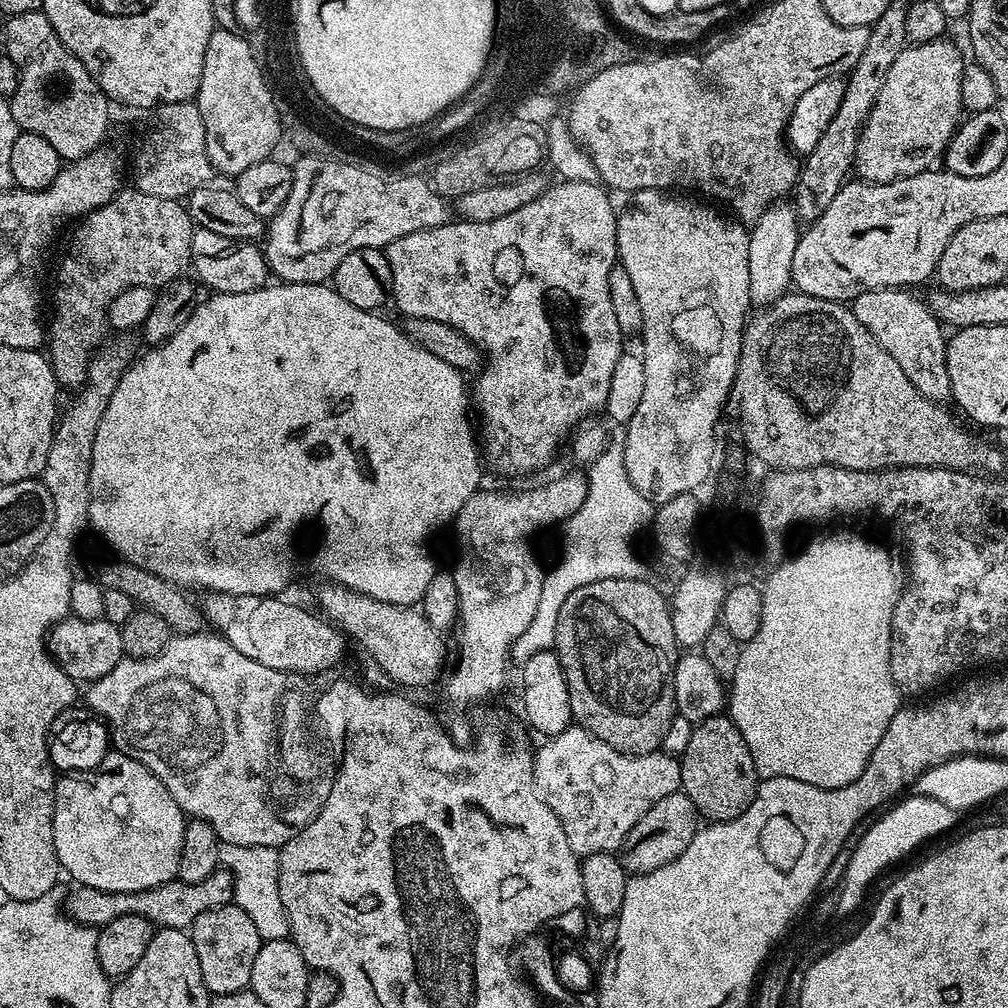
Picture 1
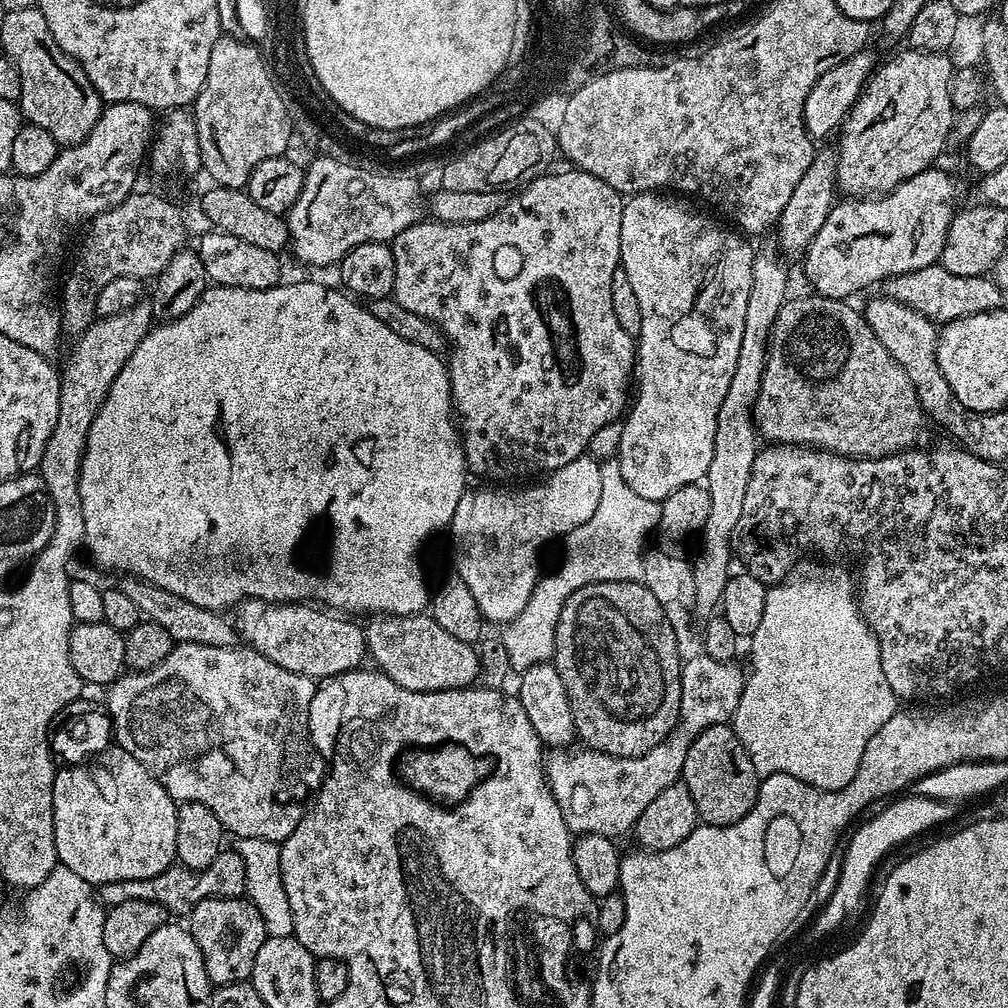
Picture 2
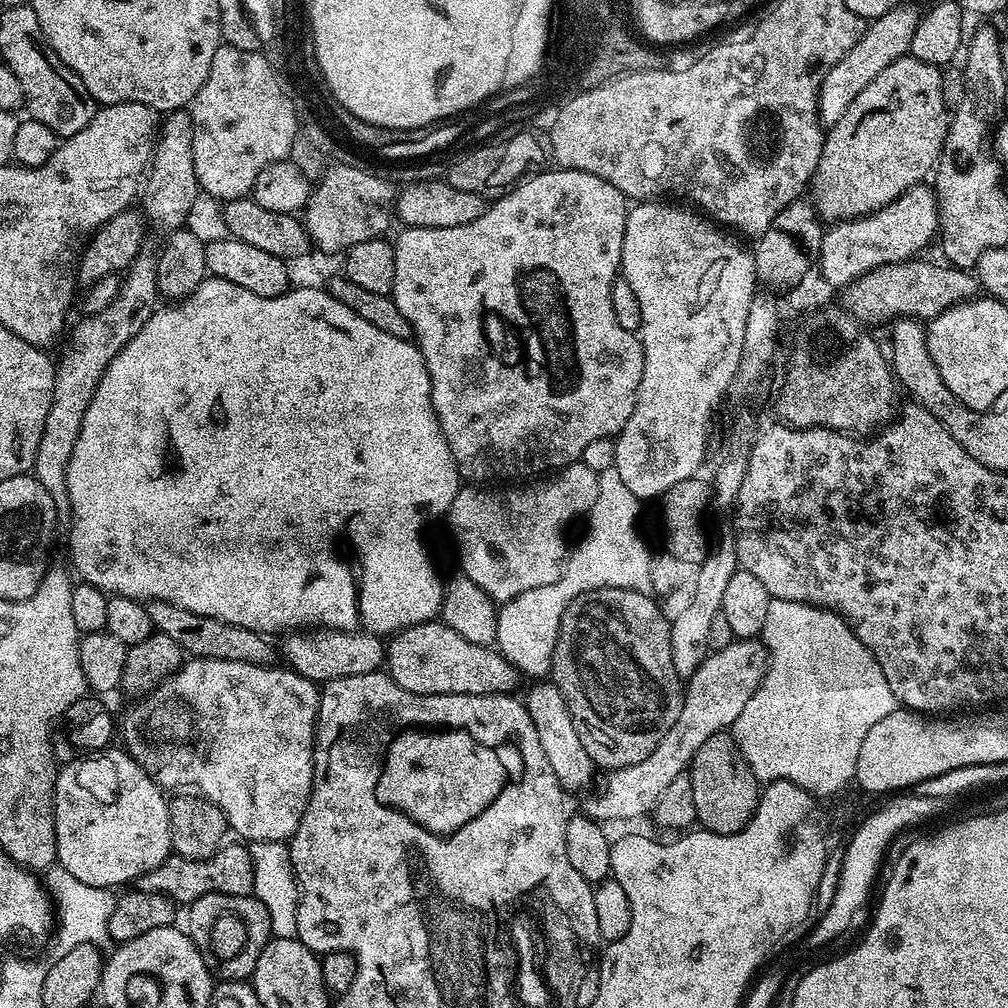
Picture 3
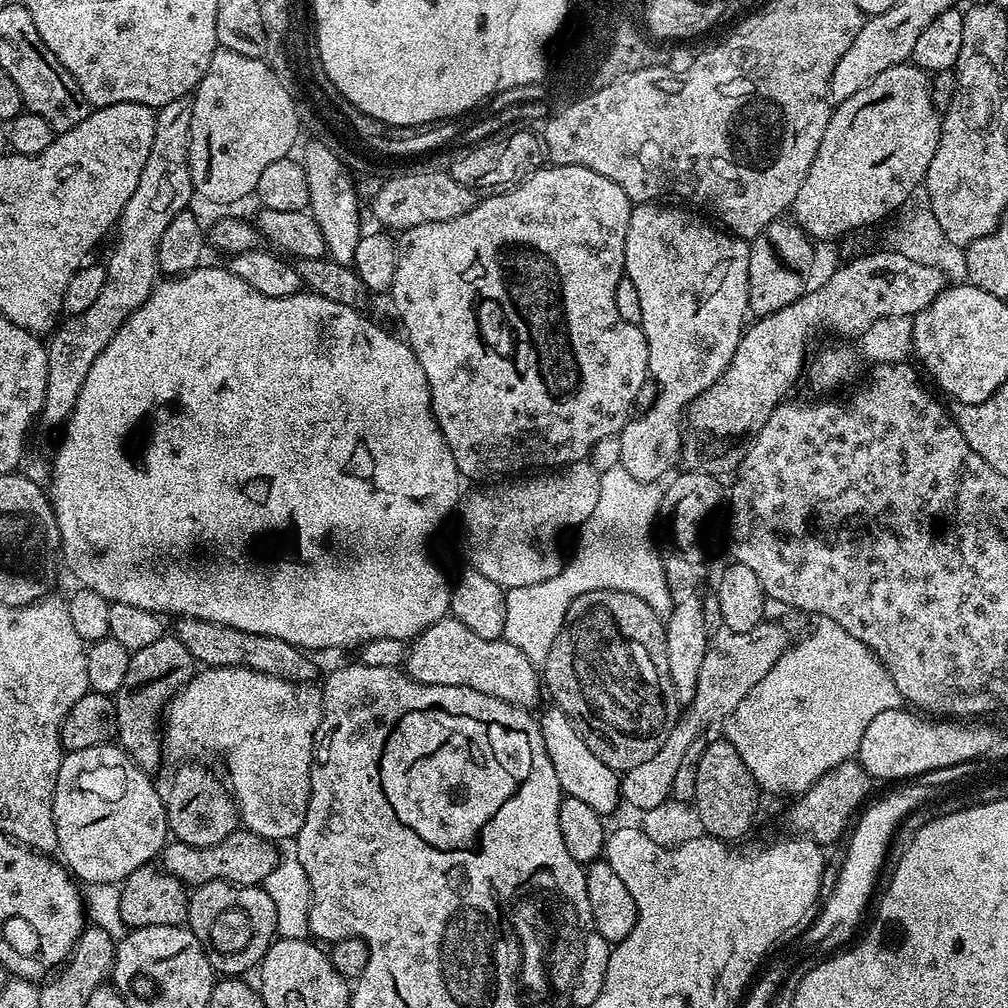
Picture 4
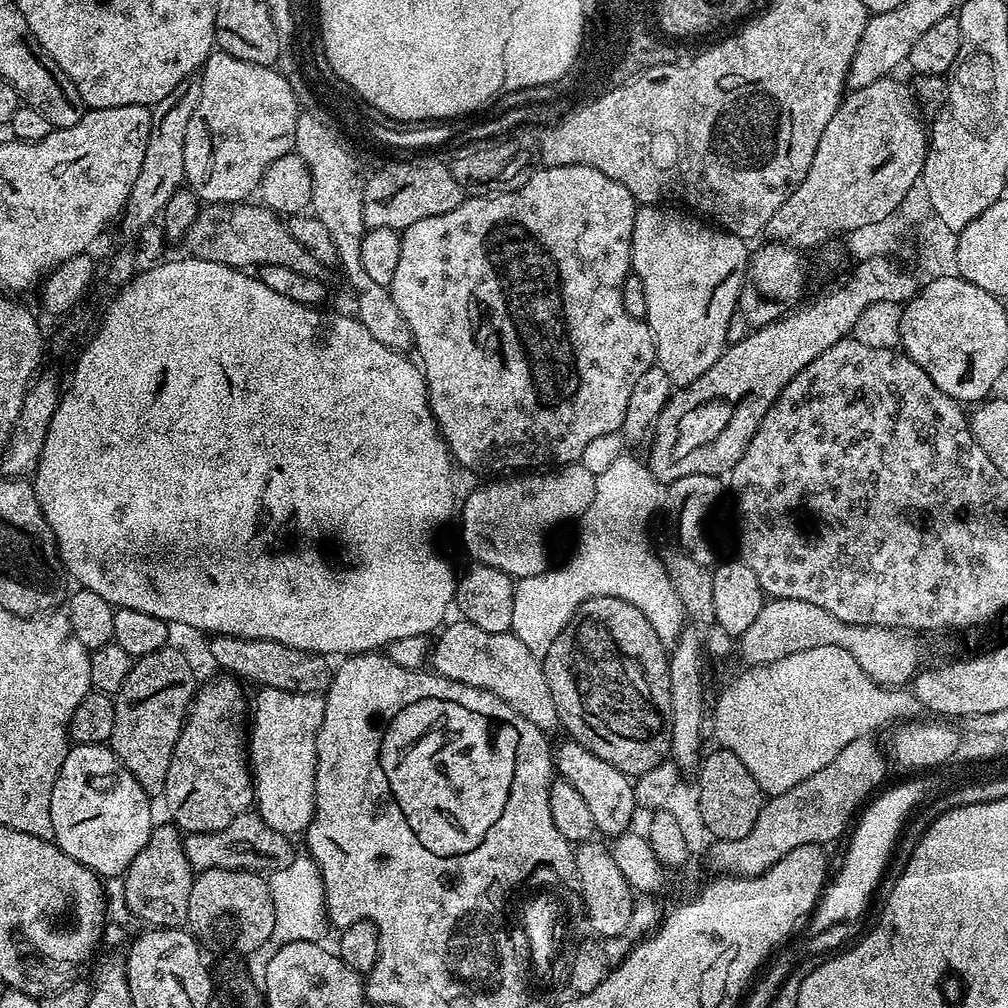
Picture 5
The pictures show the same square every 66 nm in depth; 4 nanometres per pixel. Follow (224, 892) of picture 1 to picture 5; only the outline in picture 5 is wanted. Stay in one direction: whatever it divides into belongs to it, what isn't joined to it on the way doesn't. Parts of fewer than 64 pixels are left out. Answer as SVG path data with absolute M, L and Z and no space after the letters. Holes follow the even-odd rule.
M255 811L243 812L226 830L218 832L193 832L183 837L184 853L190 866L197 872L214 870L242 870L271 874L290 866L297 858L297 849L292 849L293 841L278 830L270 830L264 819Z

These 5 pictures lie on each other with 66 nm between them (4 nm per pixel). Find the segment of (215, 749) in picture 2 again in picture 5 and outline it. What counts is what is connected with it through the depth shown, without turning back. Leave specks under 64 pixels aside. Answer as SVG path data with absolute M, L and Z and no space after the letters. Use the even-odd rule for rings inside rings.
M260 688L257 693L256 709L253 712L251 709L250 712L250 739L246 744L254 781L254 808L259 816L264 819L266 826L270 826L270 830L278 830L283 836L292 838L295 837L295 832L303 833L307 829L316 809L316 739L324 717L324 696L320 694L298 694L297 692L274 690L273 688Z

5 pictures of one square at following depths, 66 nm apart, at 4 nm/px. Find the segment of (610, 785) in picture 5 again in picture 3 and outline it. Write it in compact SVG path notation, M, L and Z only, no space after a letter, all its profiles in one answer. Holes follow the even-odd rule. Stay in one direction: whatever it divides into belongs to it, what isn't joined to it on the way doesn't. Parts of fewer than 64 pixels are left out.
M551 682L533 684L536 685L522 696L530 714L530 722L534 722L534 730L538 730L538 742L542 742L542 751L550 761L550 770L554 770L565 793L572 794L575 788L582 787L587 780L592 780L598 775L596 763L590 758L590 754L586 754L586 746L582 746L582 738L578 738L578 730L574 730L566 698L562 698L562 690L558 690L558 686Z

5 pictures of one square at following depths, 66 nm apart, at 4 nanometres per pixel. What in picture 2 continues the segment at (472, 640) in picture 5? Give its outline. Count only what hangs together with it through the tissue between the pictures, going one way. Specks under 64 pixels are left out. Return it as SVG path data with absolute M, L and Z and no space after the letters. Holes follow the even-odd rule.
M376 614L369 624L363 625L364 637L368 643L368 656L375 667L384 672L398 686L415 692L441 692L451 688L467 688L477 683L476 675L480 672L480 660L476 657L476 648L471 644L454 638L447 630L442 630L438 622L434 622L431 614L414 616L385 616Z

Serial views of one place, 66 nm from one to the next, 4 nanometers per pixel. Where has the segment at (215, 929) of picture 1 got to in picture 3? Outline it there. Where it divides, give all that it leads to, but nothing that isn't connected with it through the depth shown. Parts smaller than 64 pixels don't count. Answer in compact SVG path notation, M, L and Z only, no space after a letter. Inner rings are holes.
M217 892L202 894L202 898L198 898L192 904L187 905L186 912L188 912L186 931L201 950L207 949L207 944L212 940L212 931L215 930L216 923L223 916L237 916L244 923L244 932L248 937L245 938L240 953L237 956L230 957L229 960L220 960L214 964L215 971L217 973L220 971L219 975L224 978L236 978L241 974L250 974L258 962L258 954L262 954L262 950L267 946L268 941L273 939L270 914L266 910L266 906L262 906L262 902L256 899L255 895L227 896Z

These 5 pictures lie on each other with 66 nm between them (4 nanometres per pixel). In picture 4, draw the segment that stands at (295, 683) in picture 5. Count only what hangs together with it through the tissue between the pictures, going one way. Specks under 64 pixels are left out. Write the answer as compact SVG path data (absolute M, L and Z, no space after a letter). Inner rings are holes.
M189 616L179 617L175 624L175 637L186 646L197 665L210 668L249 668L258 674L270 674L274 678L299 684L307 684L317 679L316 664L308 657L311 655L290 642L282 642L282 638L250 634L246 630L234 630L218 622L206 622Z

